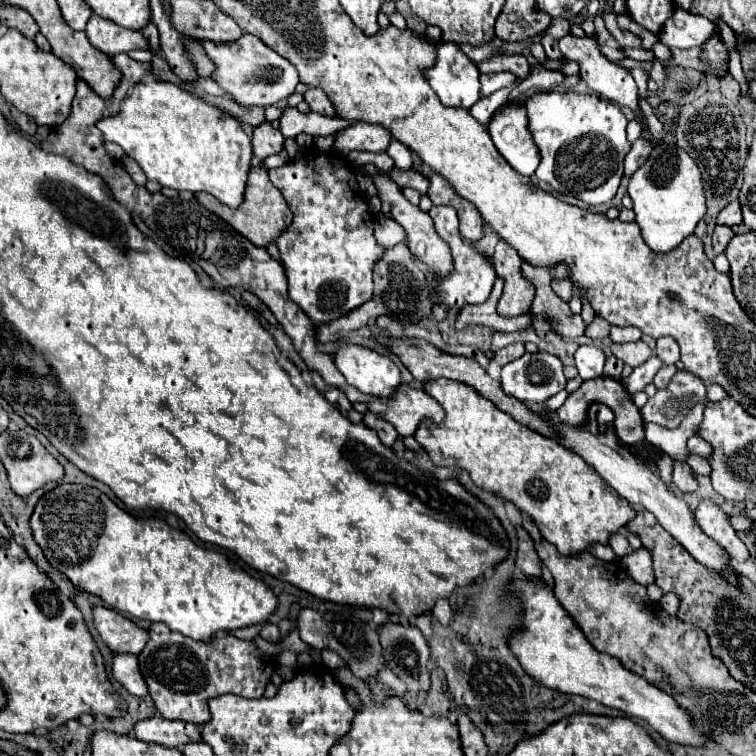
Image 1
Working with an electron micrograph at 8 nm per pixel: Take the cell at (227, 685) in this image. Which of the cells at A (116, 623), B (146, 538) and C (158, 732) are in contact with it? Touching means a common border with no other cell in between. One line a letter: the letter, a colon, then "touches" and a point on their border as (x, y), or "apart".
A: touches (145, 642)
B: touches (186, 635)
C: touches (178, 720)

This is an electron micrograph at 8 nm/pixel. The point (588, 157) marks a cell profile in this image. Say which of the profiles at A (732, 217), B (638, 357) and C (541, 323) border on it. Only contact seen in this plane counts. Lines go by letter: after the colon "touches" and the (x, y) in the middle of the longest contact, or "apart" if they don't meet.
A: apart
B: apart
C: apart

